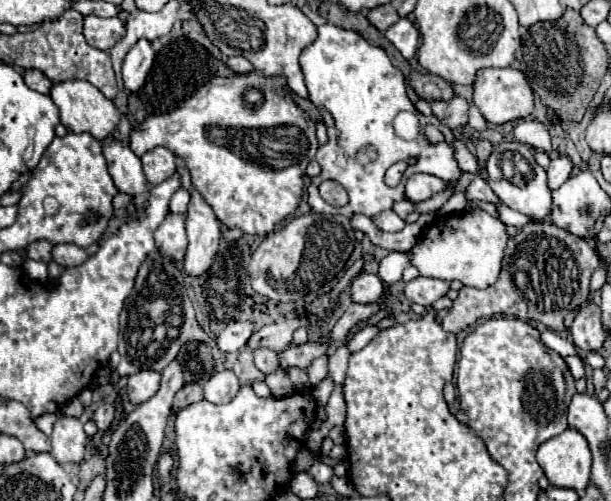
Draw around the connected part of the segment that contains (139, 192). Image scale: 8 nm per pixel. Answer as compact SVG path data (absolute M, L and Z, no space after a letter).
M113 136L103 138L101 146L103 156L109 164L109 174L113 176L113 182L119 188L119 192L131 194L135 206L145 206L149 188L143 174L141 158L129 146L125 146L121 140Z

